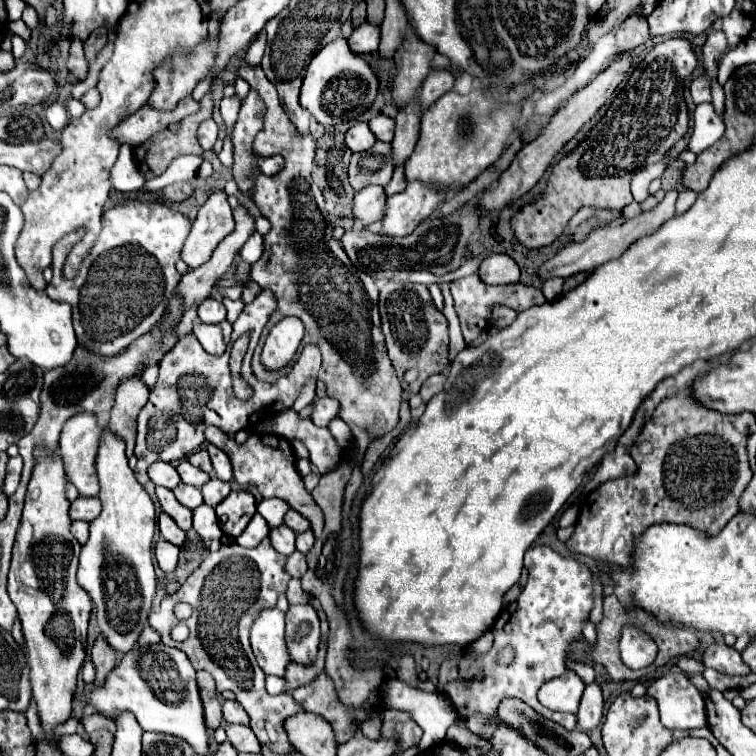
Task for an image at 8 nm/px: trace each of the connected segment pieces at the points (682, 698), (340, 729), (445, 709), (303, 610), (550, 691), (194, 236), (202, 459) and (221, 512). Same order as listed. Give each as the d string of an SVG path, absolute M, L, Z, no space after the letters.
M679 672L679 678L669 674L653 680L647 686L647 694L657 700L661 712L661 724L665 728L669 730L697 728L699 716L695 712L703 712L703 726L707 726L703 698L683 672Z
M321 672L315 680L311 680L309 684L305 684L301 688L295 688L291 694L297 702L301 702L301 706L307 712L323 716L333 726L339 744L347 742L357 732L359 724L369 714L365 710L369 710L369 708L379 710L379 694L373 696L373 700L365 700L363 706L359 706L359 708L345 706L339 700L335 684L327 676L327 672Z
M391 679L385 681L385 690L381 692L381 700L385 702L385 708L395 708L401 712L411 714L420 728L423 728L423 736L419 742L421 751L427 750L429 746L441 744L445 740L447 728L459 718L455 706L452 706L449 699L437 691L433 693L425 692L420 689L410 689L405 683L391 683Z
M313 604L291 606L287 612L287 646L293 662L311 664L319 648L319 616Z
M567 670L561 678L549 680L539 690L539 702L549 710L559 712L577 712L579 700L583 694L583 680L577 676L575 670Z
M213 192L213 196L209 196L209 200L201 206L197 220L193 224L193 230L185 240L185 246L181 252L183 262L191 270L199 268L209 260L215 246L233 230L235 230L235 218L227 202L227 194Z
M201 448L201 450L193 452L193 454L189 454L189 456L187 456L187 460L189 460L193 466L199 466L201 470L205 470L207 474L211 474L211 476L213 476L211 458L209 458L209 454L207 454L207 450L205 450L205 448Z
M231 492L215 510L217 510L217 518L221 522L221 530L229 536L239 536L245 526L249 524L249 520L253 518L255 510L255 498L251 492Z

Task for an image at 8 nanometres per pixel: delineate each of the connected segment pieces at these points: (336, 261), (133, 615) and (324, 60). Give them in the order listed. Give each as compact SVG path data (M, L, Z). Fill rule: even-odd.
M241 60L237 74L247 80L265 102L263 128L253 140L253 154L257 158L283 154L287 160L285 172L275 176L265 176L261 172L253 174L253 202L271 222L271 230L263 236L265 254L251 266L251 278L263 290L271 290L277 300L277 310L267 328L281 316L297 316L303 320L307 332L303 346L319 346L323 354L321 380L327 384L329 398L341 402L339 418L347 422L353 432L353 454L365 456L373 438L379 438L397 426L401 404L401 384L387 356L381 332L377 286L369 274L353 266L341 242L333 238L333 226L321 216L315 202L315 198L321 198L321 190L311 180L317 150L315 138L311 134L301 134L285 116L277 90L267 80L261 66L249 66Z
M103 428L97 450L97 476L101 484L99 500L103 504L101 514L91 522L91 536L81 548L77 582L91 596L101 634L119 656L125 656L137 644L139 634L151 612L151 602L157 588L155 568L151 560L151 546L155 534L157 512L145 492L135 480L133 470L125 454L125 440Z
M337 36L333 42L323 46L307 66L303 86L301 86L301 106L311 110L311 114L323 126L335 126L341 122L351 122L359 118L373 102L379 92L379 78L361 54L349 48L347 38Z

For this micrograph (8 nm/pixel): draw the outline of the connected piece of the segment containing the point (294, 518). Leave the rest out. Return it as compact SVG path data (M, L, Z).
M289 510L289 512L285 514L285 524L287 524L289 528L293 528L295 532L311 530L311 522L309 522L305 516L301 516L299 512L295 512L295 510Z

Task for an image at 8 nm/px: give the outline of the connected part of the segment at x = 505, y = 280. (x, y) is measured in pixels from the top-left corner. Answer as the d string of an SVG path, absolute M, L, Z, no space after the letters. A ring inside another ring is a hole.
M491 254L479 266L479 276L487 284L511 284L519 282L519 266L507 254Z

